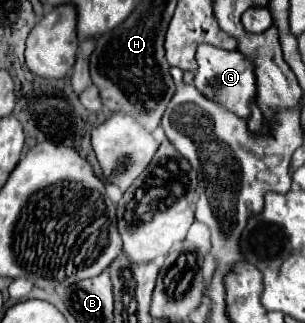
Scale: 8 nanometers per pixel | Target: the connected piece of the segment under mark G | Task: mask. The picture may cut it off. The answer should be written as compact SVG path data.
M201 44L197 48L197 74L195 74L195 88L219 102L221 106L225 106L227 110L231 110L233 114L237 116L243 116L247 118L249 116L249 102L255 98L255 92L257 92L257 84L255 84L255 74L253 74L253 64L245 58L241 58L241 52L237 50L221 50L221 48L215 48L215 46L209 46L209 44Z

